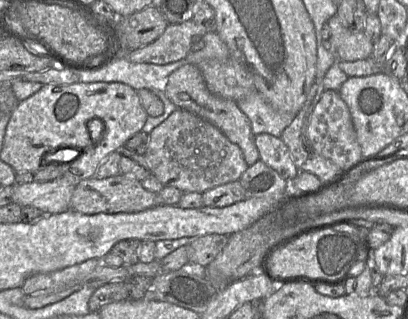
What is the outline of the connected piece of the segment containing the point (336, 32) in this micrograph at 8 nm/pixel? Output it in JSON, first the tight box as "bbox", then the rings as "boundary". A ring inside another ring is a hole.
{"bbox":[327,16,374,61],"boundary":[[[337,16],[331,17],[327,22],[331,31],[331,52],[337,60],[356,61],[371,57],[374,43],[365,32],[352,32],[342,25]]]}

